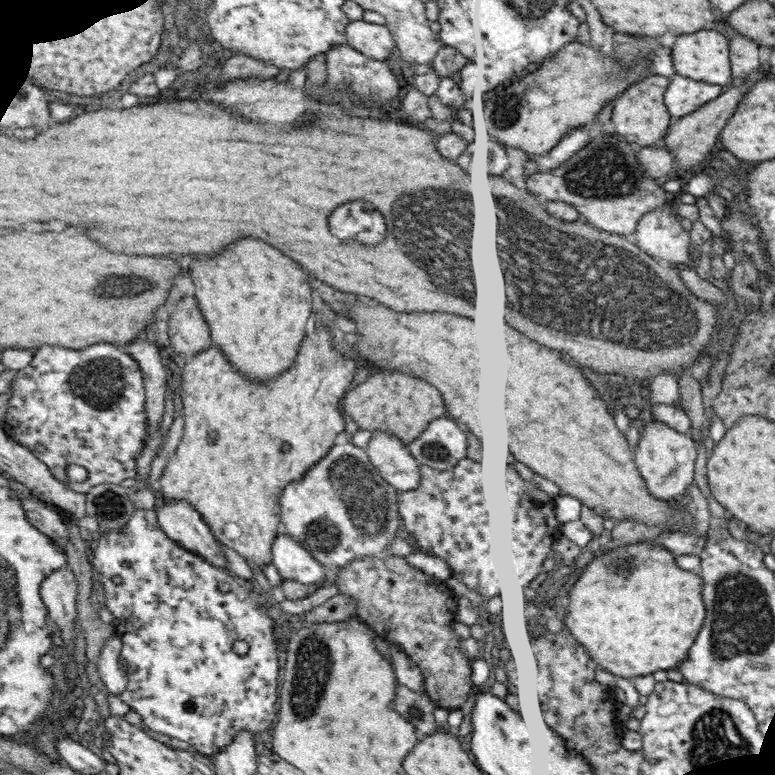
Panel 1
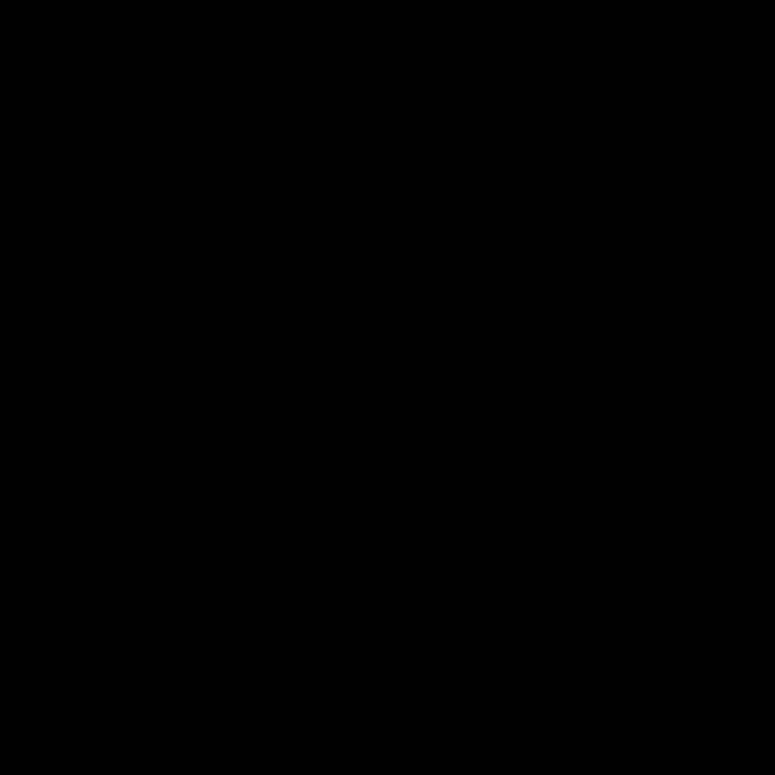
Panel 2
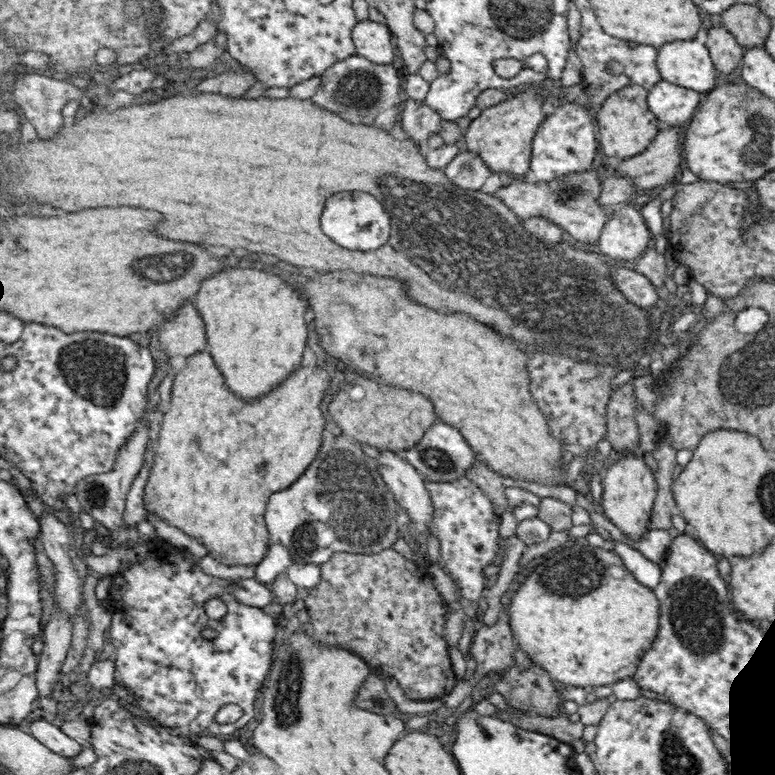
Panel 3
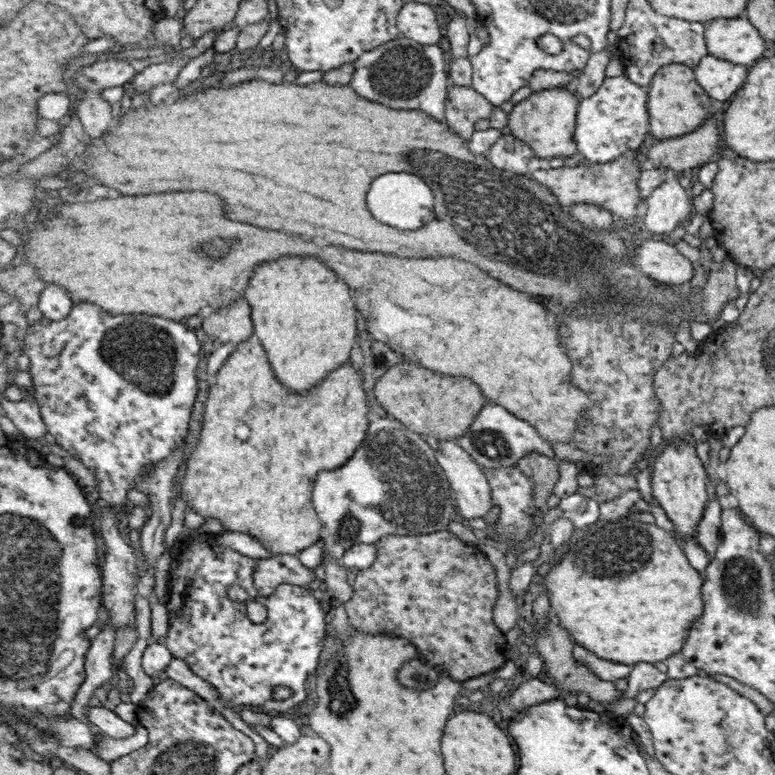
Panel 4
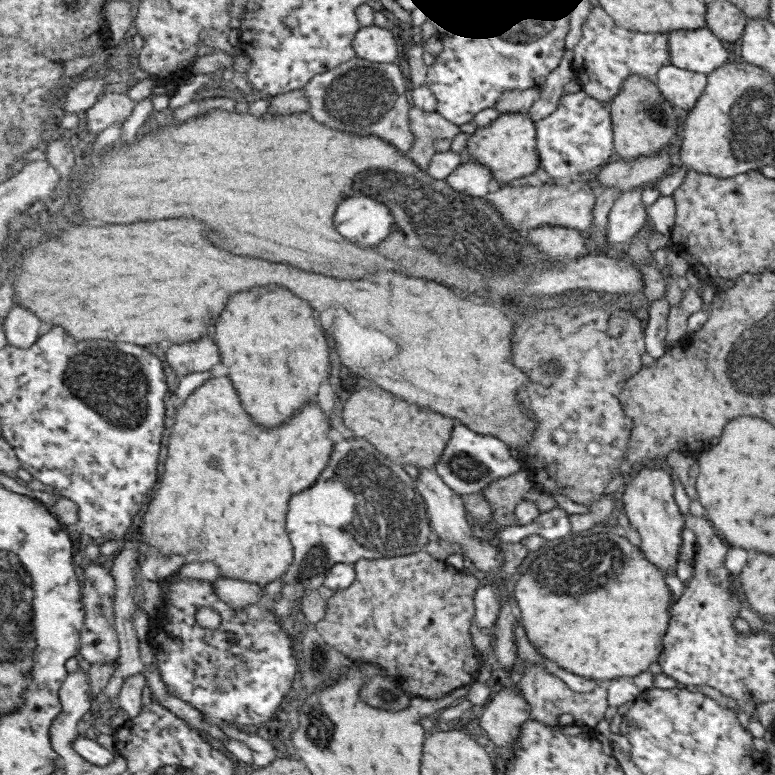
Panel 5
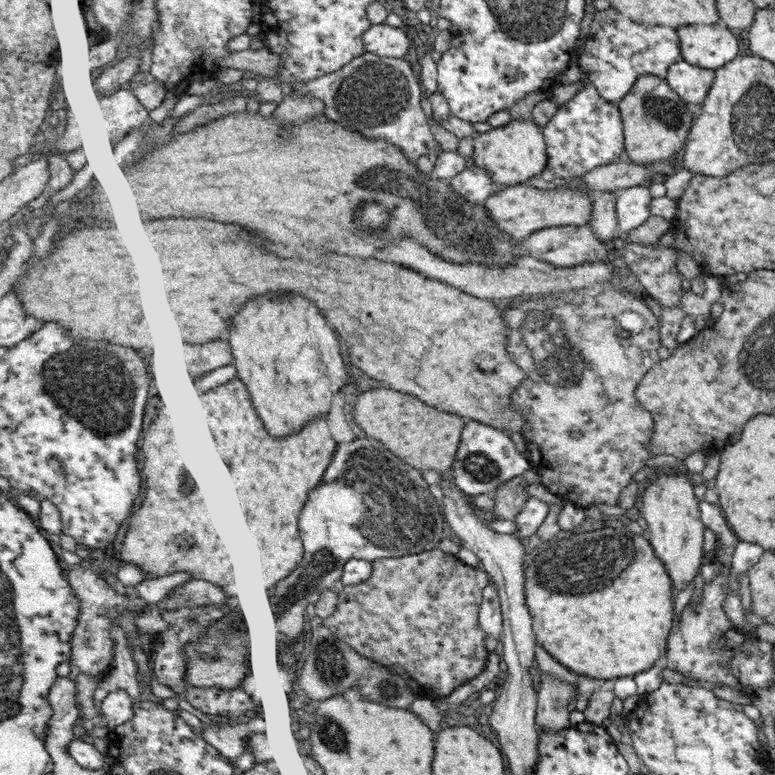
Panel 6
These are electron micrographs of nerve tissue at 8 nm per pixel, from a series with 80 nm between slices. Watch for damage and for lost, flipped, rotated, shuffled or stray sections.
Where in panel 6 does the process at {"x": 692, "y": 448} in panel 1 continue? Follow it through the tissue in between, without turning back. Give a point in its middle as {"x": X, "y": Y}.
{"x": 670, "y": 508}

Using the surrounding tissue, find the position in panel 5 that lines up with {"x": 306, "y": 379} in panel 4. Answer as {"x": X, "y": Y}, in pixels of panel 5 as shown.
{"x": 275, "y": 403}

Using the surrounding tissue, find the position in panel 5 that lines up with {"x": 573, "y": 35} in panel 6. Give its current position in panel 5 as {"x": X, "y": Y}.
{"x": 564, "y": 37}

